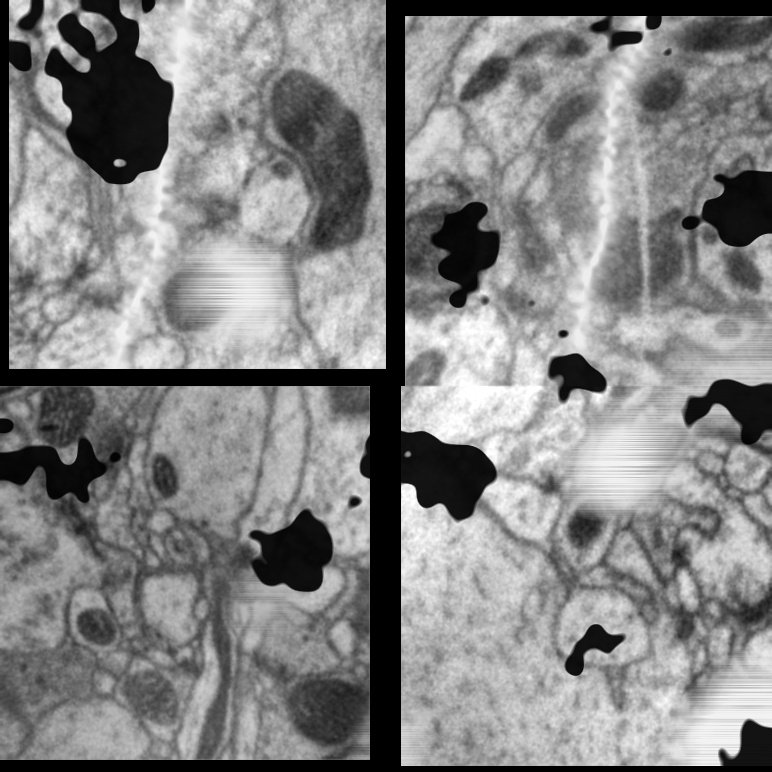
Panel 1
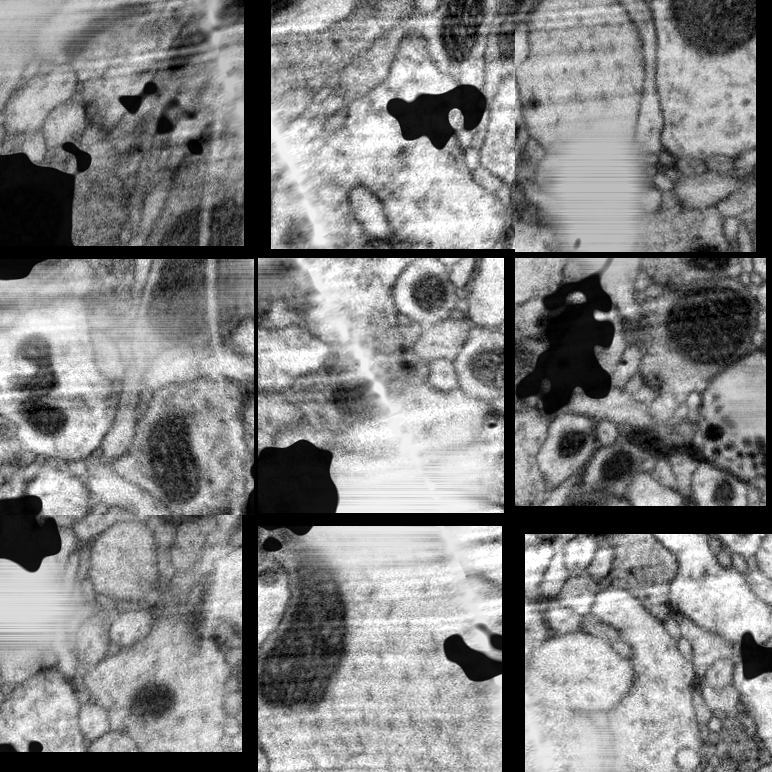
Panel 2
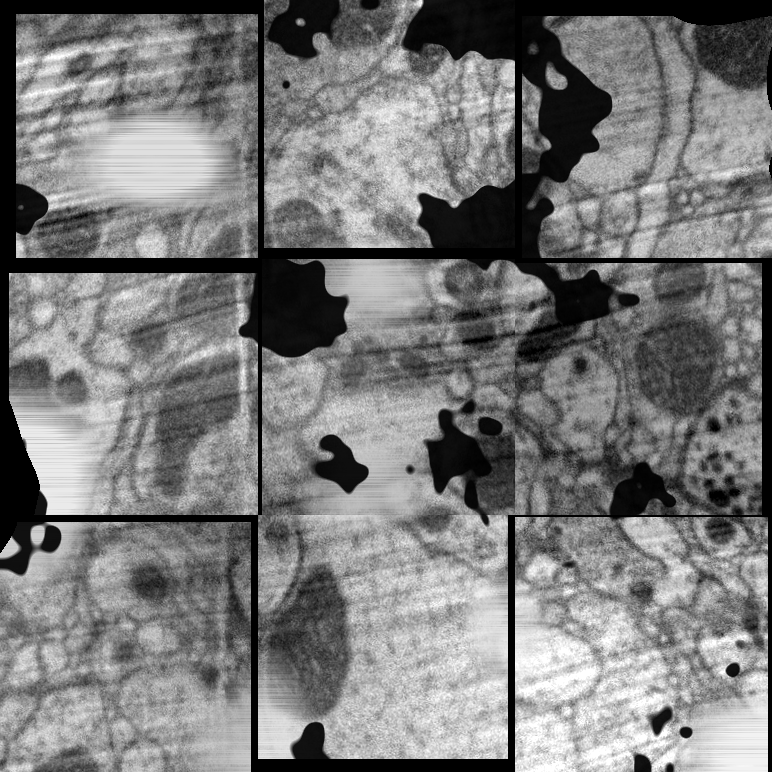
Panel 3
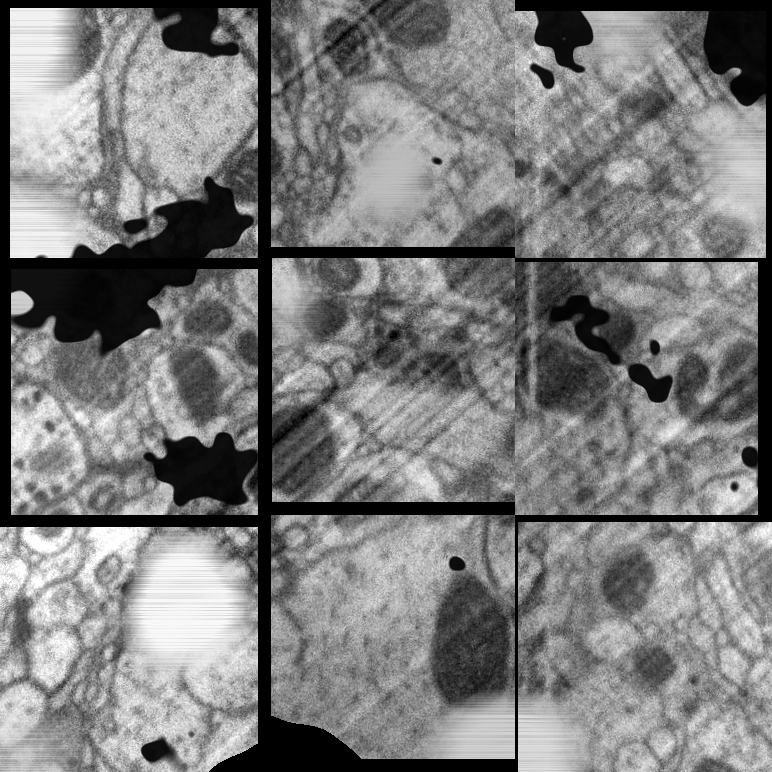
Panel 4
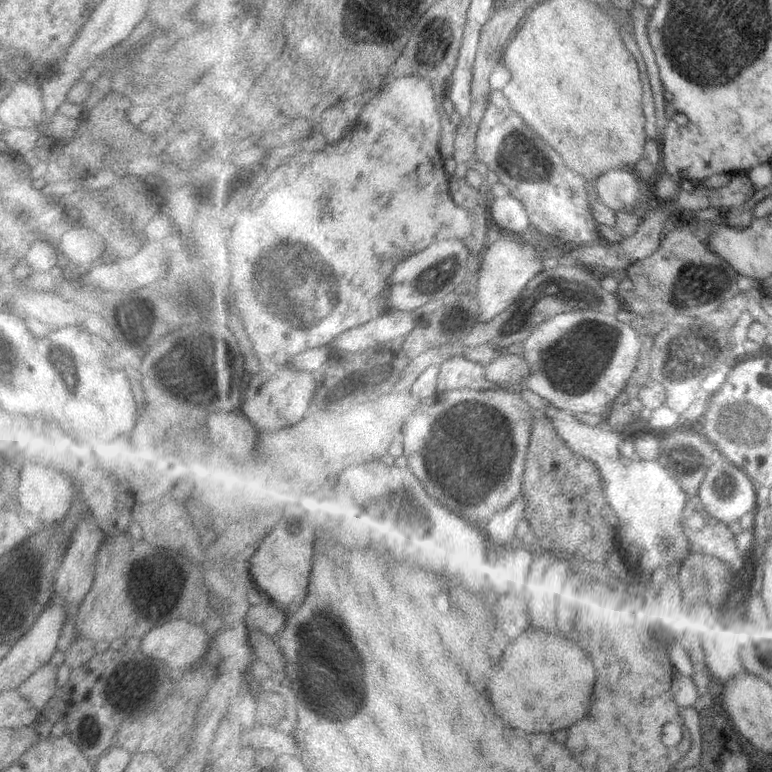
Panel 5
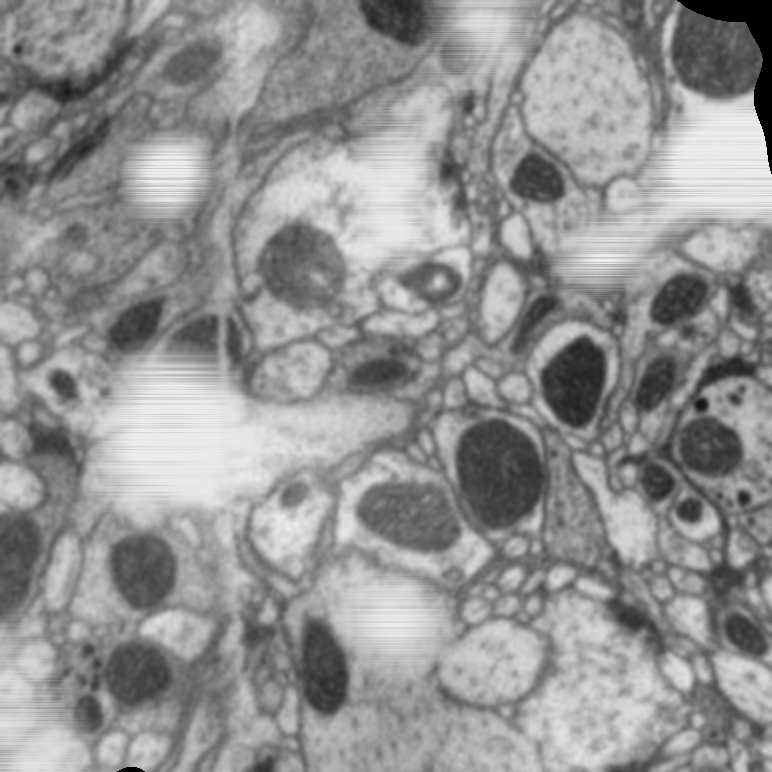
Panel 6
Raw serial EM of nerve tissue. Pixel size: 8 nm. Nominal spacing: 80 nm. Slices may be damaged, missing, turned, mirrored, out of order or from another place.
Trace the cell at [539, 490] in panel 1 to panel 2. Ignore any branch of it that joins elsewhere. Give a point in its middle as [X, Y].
[489, 542]

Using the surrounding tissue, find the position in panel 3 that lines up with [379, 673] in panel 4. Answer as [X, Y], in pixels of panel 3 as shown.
[400, 690]

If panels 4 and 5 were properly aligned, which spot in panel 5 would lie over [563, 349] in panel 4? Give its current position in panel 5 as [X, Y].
[188, 349]

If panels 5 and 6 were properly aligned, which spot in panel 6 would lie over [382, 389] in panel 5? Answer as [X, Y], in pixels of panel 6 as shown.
[406, 385]

